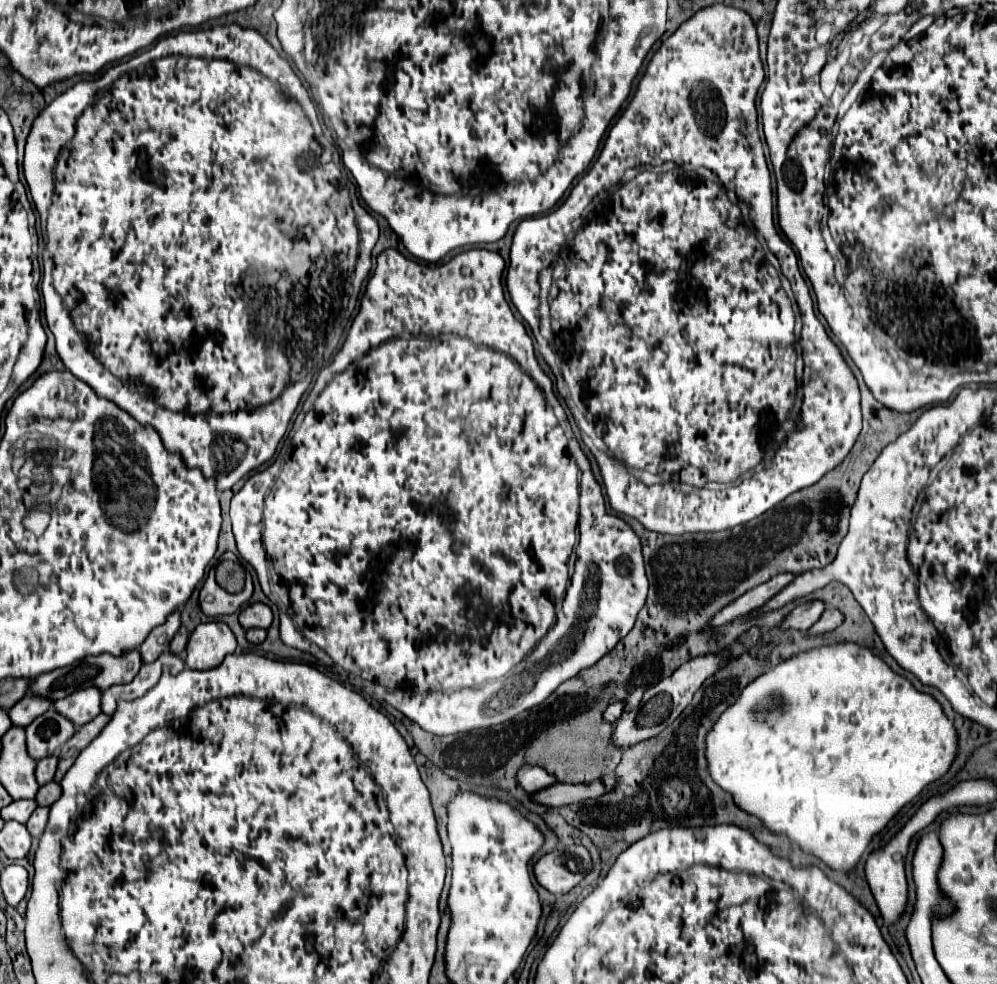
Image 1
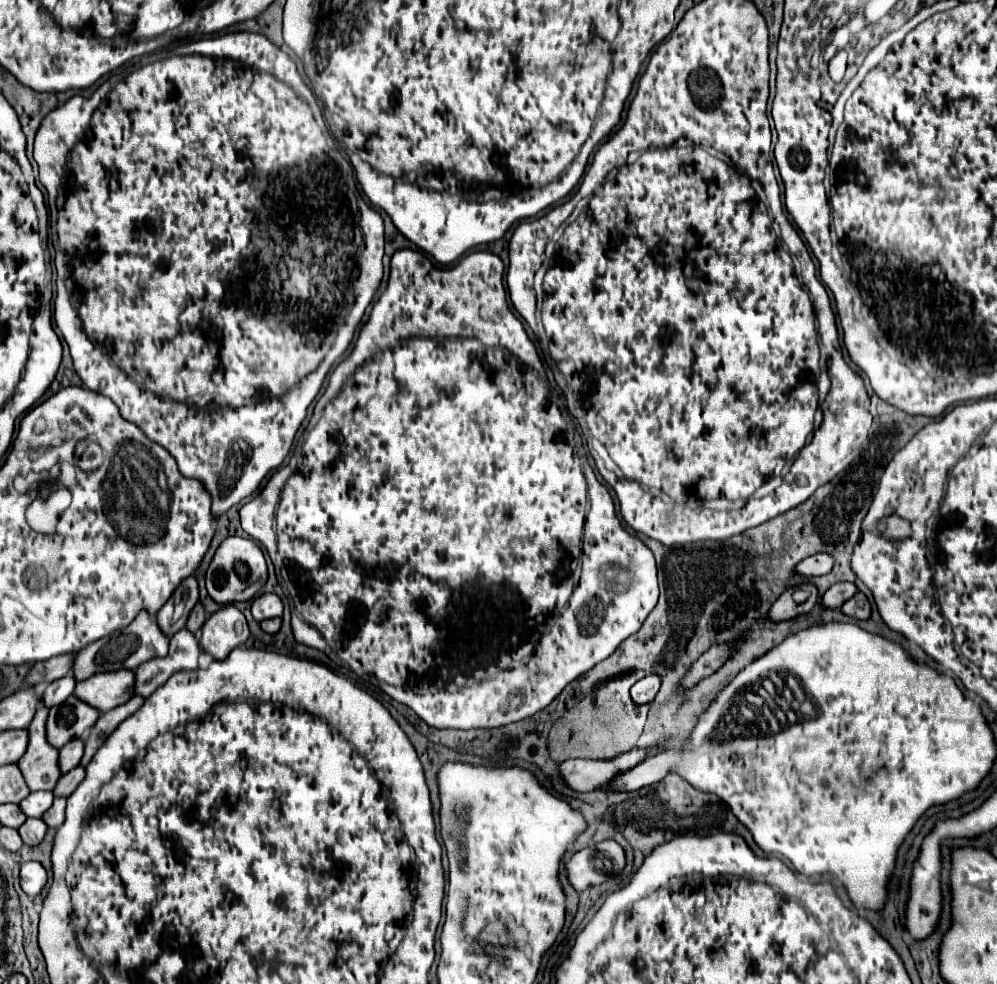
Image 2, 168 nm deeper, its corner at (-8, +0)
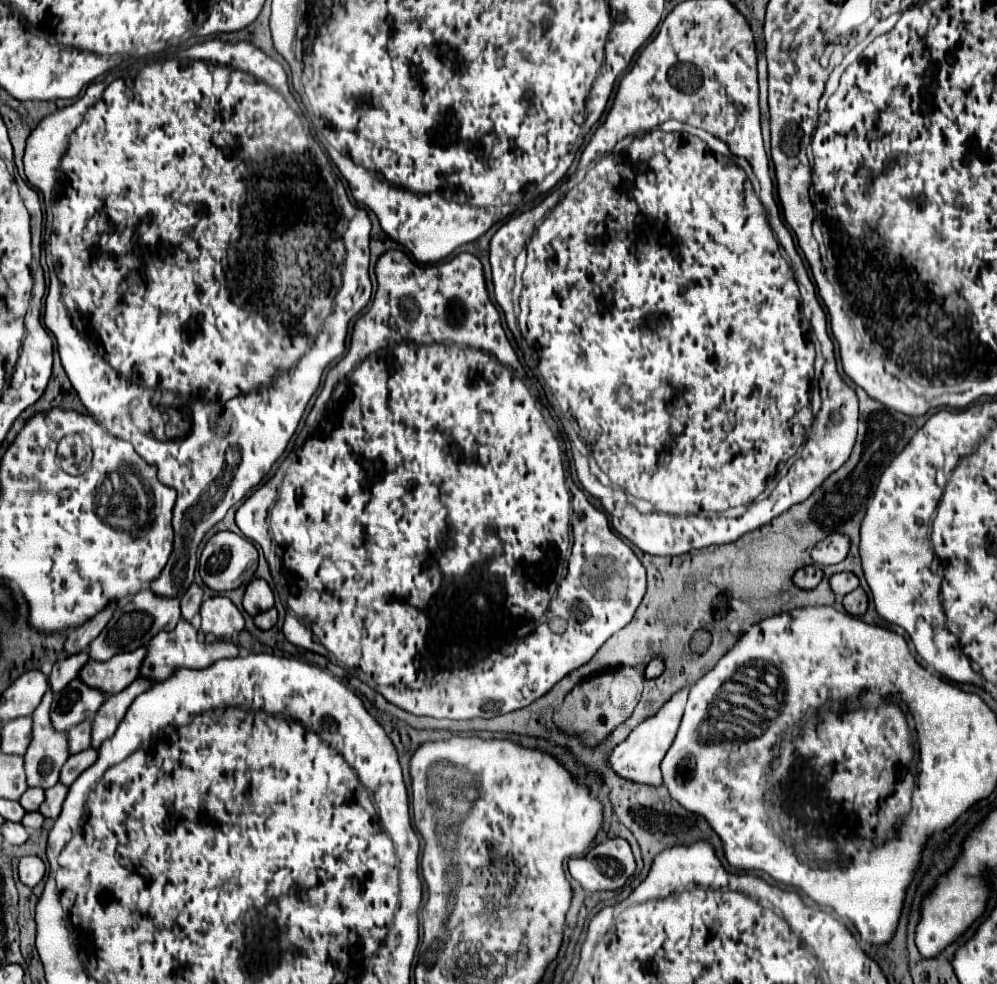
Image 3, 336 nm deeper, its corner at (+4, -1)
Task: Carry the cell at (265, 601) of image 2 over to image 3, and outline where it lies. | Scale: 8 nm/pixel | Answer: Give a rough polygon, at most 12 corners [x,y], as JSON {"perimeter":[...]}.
{"perimeter":[[253,579],[243,609],[255,617],[273,607],[273,591],[263,579]]}

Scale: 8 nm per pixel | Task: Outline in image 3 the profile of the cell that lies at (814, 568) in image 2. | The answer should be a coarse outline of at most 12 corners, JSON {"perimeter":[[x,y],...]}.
{"perimeter":[[833,533],[813,547],[815,565],[827,567],[843,561],[849,539]]}

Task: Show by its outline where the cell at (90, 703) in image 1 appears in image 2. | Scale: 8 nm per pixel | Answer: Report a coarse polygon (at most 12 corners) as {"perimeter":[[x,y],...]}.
{"perimeter":[[97,672],[75,696],[99,712],[125,704],[135,672]]}

